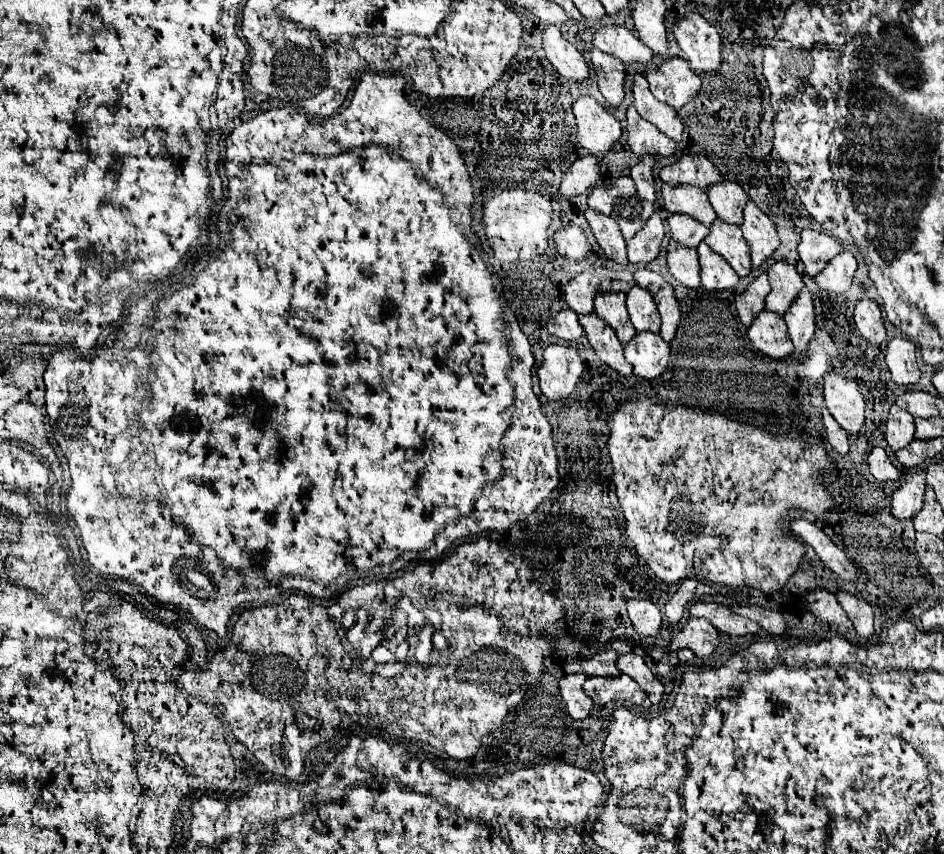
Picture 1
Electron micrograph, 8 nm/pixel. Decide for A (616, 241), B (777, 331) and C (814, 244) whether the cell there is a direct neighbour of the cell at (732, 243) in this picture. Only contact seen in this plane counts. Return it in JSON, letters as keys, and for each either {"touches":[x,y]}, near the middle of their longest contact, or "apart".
{"A":"apart","B":"apart","C":"apart"}

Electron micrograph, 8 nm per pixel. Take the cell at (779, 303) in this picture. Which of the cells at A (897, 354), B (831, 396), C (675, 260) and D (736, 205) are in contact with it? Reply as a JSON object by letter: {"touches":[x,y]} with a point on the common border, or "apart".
{"A":"apart","B":"apart","C":"apart","D":"apart"}

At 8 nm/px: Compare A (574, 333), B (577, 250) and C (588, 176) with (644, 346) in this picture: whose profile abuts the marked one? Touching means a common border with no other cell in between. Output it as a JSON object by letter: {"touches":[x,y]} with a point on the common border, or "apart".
{"A":"apart","B":"apart","C":"apart"}

